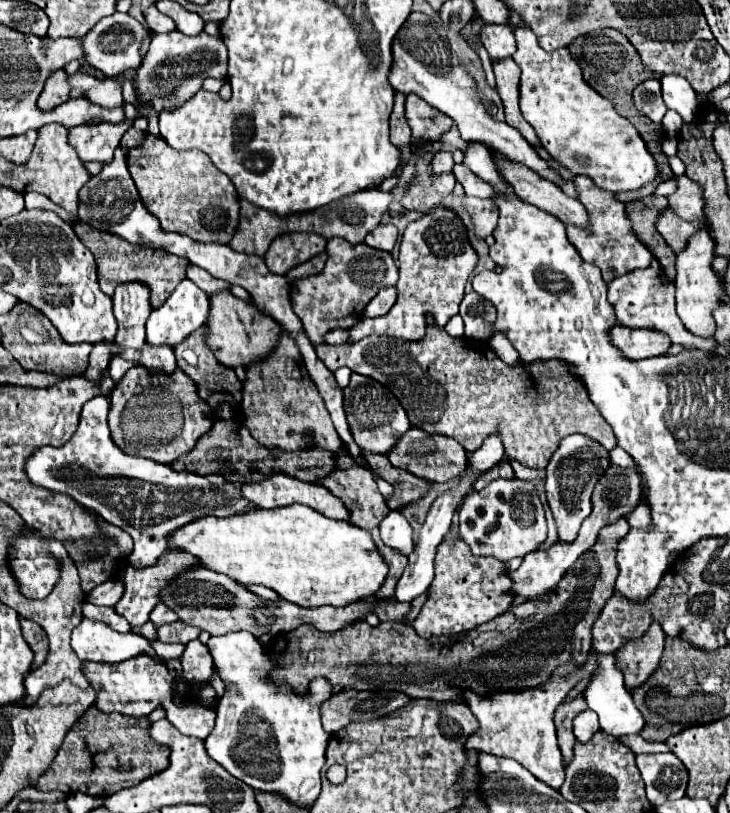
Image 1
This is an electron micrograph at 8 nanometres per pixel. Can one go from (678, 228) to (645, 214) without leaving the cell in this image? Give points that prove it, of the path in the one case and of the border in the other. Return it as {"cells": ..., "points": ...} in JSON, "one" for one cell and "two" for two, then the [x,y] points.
{"cells":"two","points":[[669,206],[659,212],[654,225],[659,236],[663,237],[663,242],[666,242],[666,245],[677,254]]}

